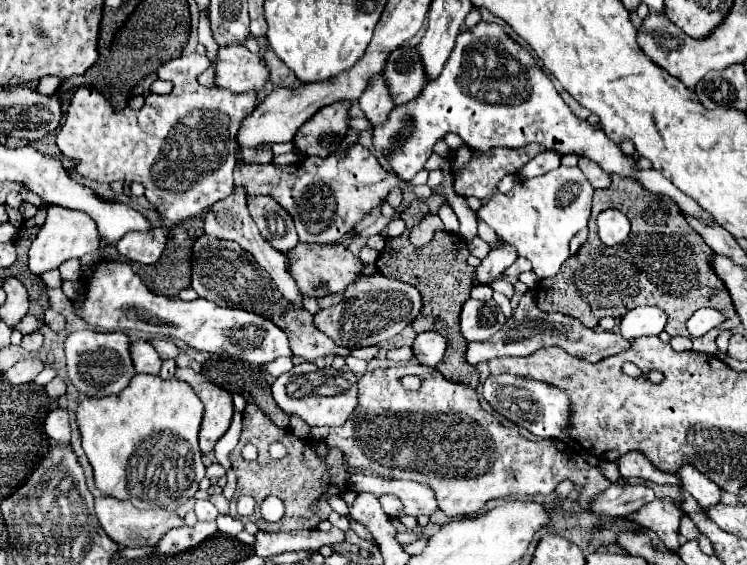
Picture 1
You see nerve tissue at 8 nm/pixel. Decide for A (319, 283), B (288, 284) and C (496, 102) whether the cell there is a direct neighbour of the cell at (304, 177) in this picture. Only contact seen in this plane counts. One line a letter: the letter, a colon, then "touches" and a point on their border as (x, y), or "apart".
A: touches (318, 244)
B: touches (244, 188)
C: touches (400, 177)

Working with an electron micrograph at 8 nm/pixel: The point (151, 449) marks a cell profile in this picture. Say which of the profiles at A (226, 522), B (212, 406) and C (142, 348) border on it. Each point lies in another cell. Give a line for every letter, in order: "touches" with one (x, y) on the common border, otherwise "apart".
A: apart
B: touches (202, 409)
C: touches (147, 373)

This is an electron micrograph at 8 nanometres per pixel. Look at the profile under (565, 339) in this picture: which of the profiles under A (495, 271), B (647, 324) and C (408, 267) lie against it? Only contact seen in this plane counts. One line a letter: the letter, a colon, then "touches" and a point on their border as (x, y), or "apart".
A: apart
B: touches (623, 337)
C: touches (466, 357)

